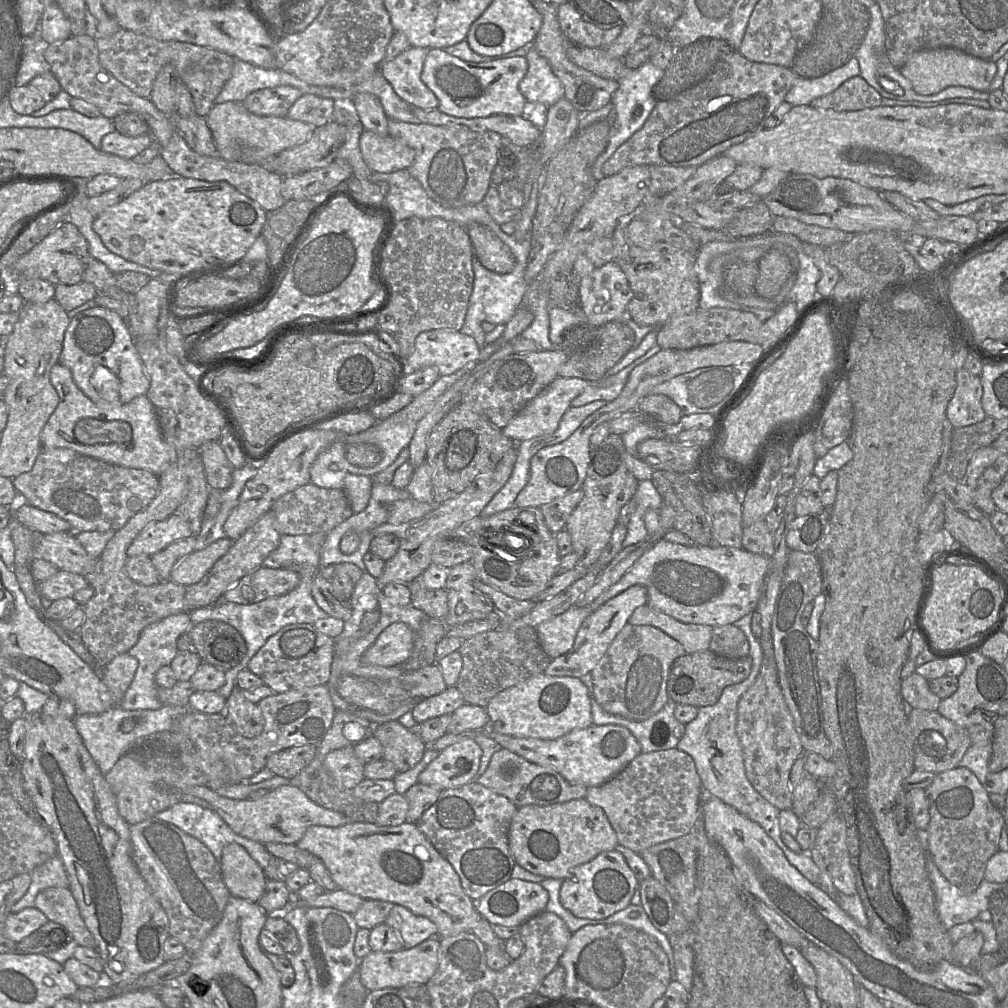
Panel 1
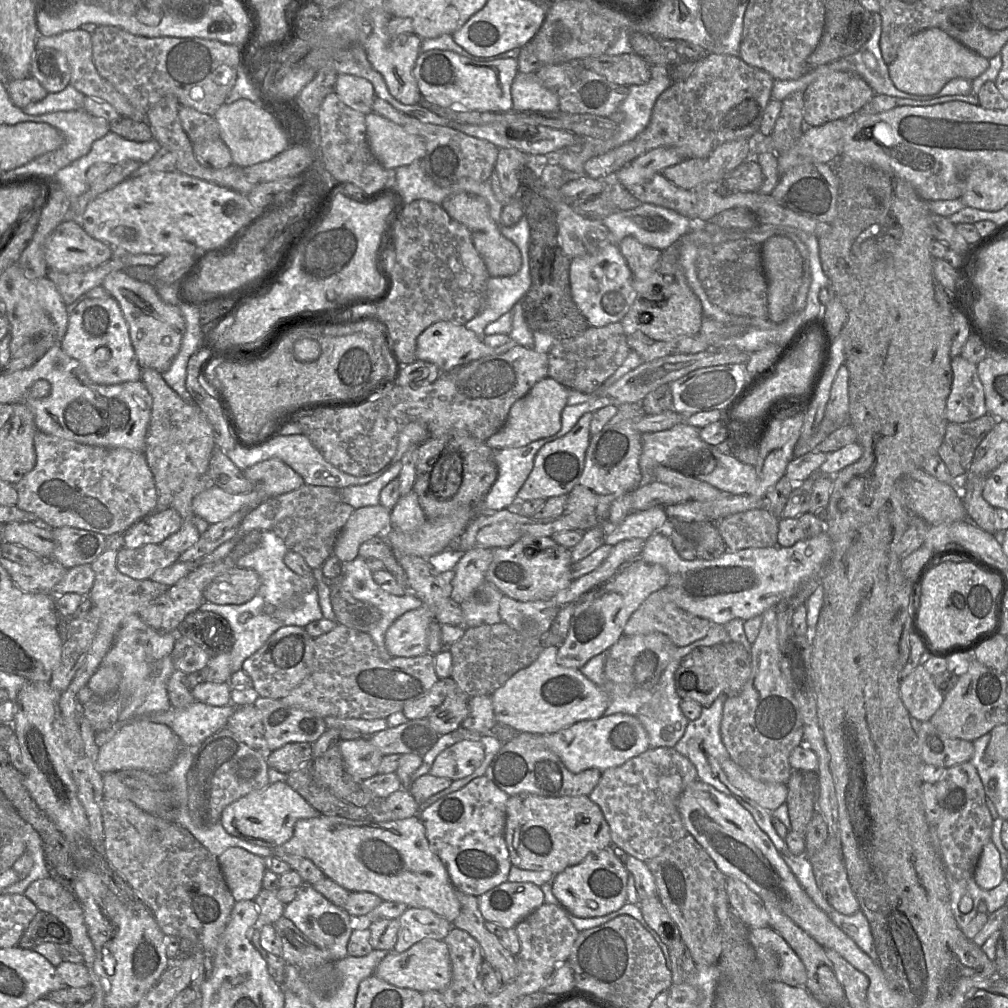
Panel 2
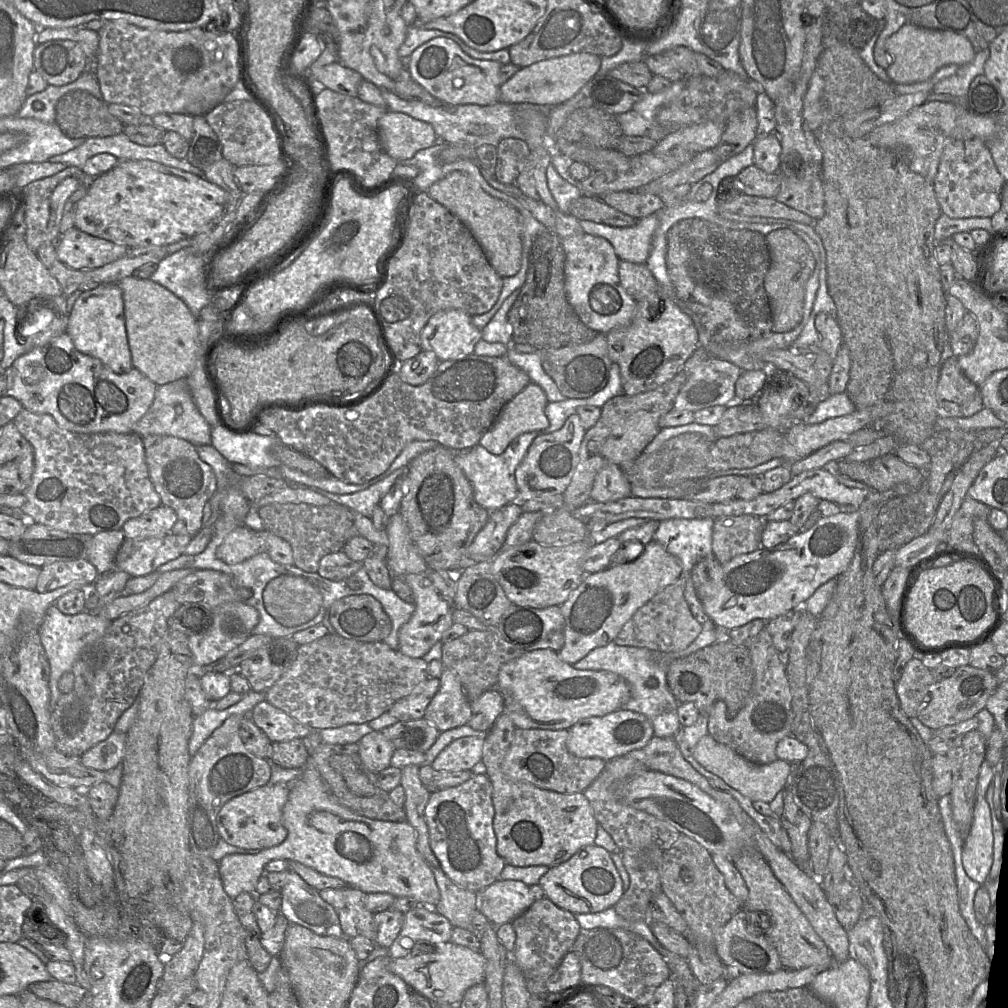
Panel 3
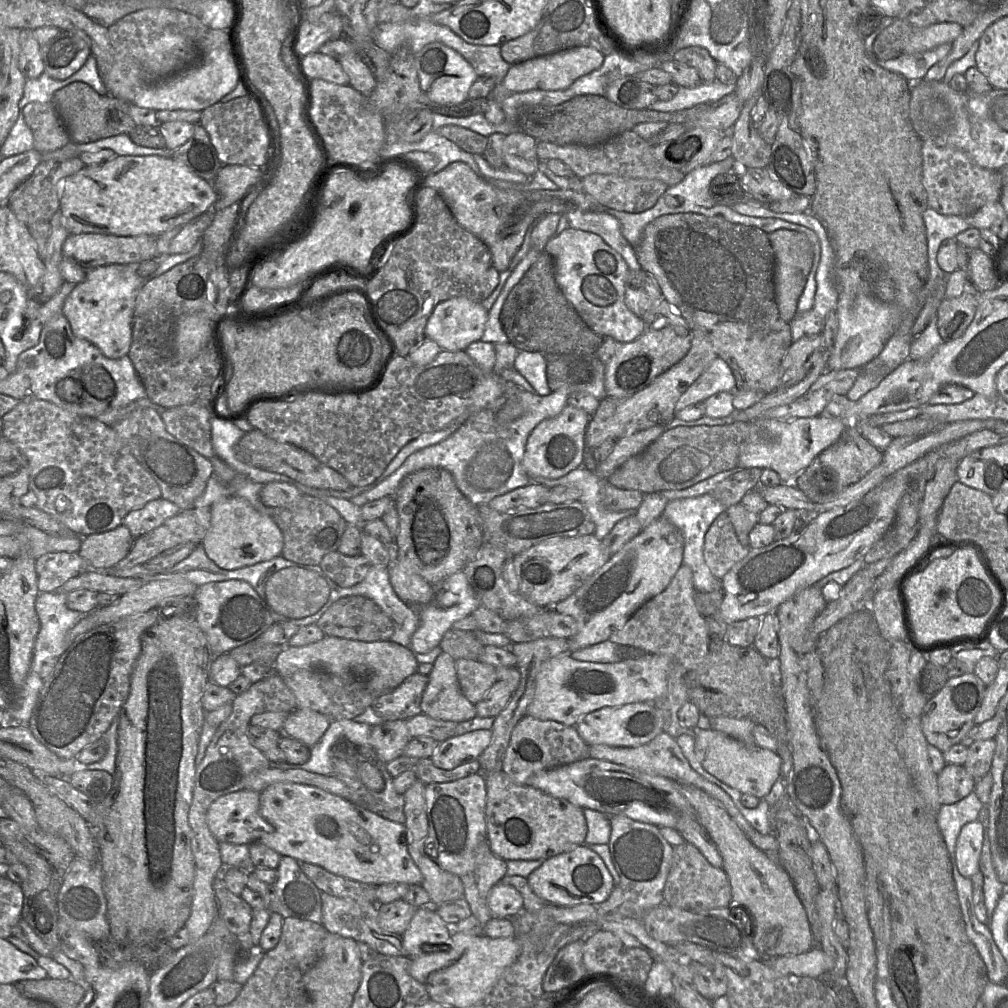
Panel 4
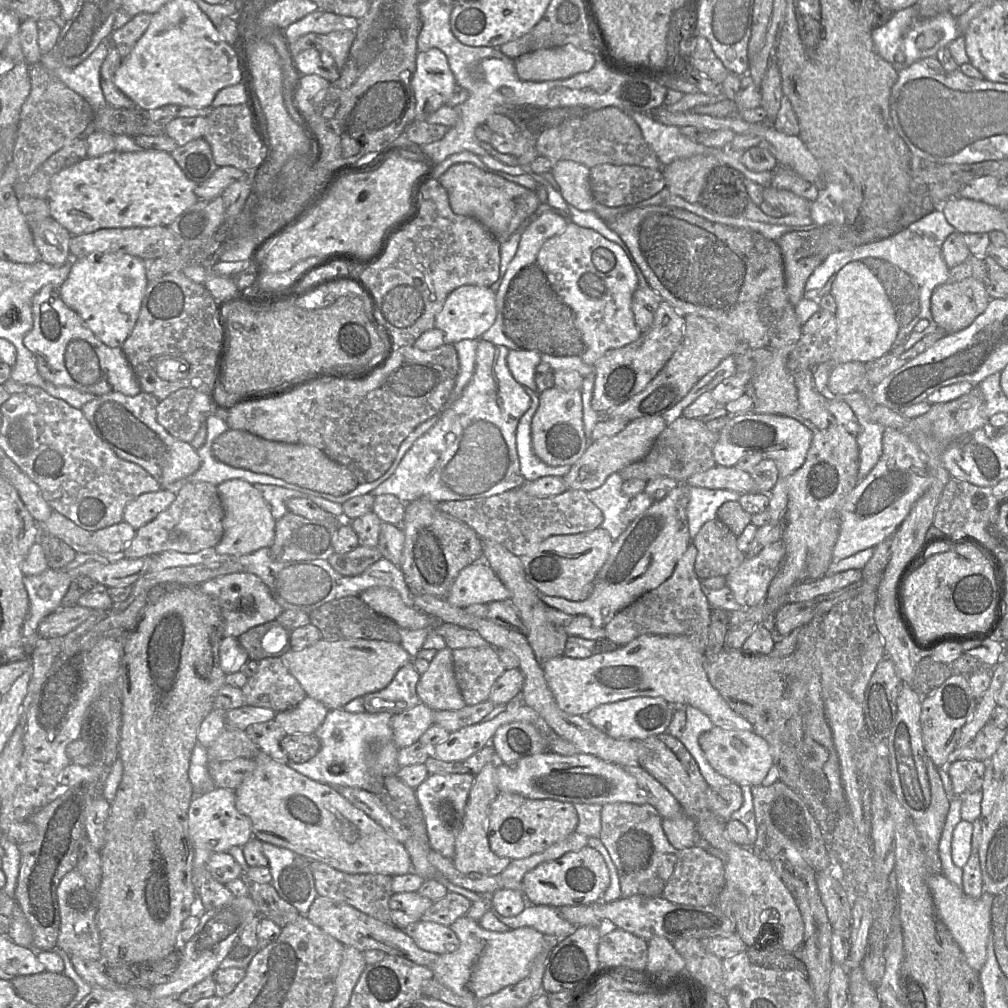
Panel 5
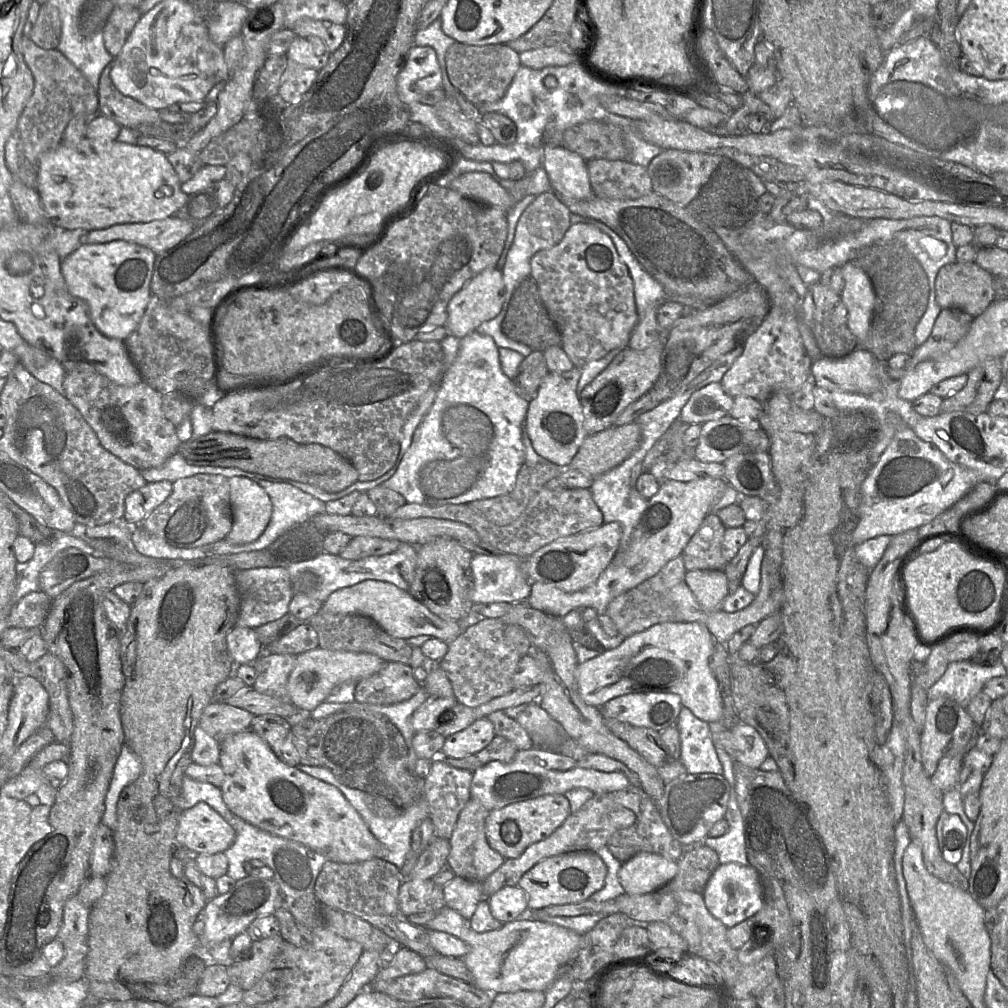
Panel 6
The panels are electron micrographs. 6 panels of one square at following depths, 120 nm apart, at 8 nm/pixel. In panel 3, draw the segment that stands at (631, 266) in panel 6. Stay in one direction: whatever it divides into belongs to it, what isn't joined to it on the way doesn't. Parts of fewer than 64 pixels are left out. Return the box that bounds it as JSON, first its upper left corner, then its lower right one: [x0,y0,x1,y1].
[579,213,659,263]

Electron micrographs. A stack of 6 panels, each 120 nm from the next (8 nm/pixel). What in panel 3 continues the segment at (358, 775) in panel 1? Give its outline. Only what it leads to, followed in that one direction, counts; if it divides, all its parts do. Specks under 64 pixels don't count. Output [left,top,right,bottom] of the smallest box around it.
[358,731,395,773]

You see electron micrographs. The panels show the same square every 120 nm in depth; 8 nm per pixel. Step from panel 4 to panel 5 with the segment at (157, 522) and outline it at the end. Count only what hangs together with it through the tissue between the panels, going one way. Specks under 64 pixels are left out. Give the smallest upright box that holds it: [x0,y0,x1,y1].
[123,488,175,532]

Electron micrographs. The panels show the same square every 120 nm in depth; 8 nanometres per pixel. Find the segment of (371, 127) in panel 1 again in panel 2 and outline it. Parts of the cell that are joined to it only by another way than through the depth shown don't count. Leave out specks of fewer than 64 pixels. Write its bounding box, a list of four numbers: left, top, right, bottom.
[334,74,376,115]

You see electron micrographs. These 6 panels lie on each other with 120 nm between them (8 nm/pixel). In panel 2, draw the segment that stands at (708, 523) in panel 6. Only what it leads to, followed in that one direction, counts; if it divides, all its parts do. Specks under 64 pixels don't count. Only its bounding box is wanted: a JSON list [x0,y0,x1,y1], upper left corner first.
[715,508,779,551]

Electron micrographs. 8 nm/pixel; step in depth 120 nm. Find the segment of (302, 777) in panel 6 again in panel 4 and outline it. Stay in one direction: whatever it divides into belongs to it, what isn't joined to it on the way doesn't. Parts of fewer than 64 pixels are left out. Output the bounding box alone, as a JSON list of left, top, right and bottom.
[258,782,423,886]

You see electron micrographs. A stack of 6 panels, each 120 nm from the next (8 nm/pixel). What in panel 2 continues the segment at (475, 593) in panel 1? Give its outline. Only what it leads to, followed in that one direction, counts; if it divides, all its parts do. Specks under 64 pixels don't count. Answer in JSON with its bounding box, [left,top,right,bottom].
[451,548,493,603]

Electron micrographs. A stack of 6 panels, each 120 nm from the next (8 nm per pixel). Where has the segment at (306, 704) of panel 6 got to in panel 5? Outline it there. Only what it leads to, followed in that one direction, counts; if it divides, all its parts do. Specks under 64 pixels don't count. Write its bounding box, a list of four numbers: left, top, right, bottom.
[280,639,413,711]

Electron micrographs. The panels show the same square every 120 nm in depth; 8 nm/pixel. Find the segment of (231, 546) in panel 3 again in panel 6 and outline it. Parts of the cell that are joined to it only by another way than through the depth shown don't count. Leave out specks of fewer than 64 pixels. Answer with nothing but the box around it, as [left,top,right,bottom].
[227,478,273,544]

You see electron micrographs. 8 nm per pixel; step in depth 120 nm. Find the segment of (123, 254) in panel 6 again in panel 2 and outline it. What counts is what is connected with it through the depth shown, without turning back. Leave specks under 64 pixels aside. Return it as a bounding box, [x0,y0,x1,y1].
[61,296,141,385]

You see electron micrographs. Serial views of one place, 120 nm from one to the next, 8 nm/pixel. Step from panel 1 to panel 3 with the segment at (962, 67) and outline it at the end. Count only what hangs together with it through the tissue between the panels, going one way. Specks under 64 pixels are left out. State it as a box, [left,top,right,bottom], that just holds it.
[885,25,976,84]

